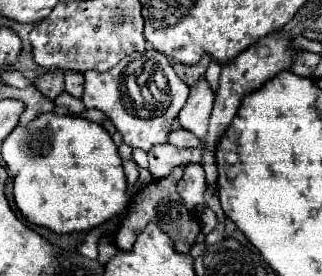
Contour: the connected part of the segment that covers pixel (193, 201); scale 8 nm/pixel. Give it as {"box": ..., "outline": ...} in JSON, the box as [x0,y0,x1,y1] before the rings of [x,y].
{"box":[178,164,206,216],"outline":[[[202,164],[184,166],[184,176],[178,182],[178,194],[188,206],[192,216],[200,216],[202,210],[206,208],[204,192],[206,192],[206,174]]]}

